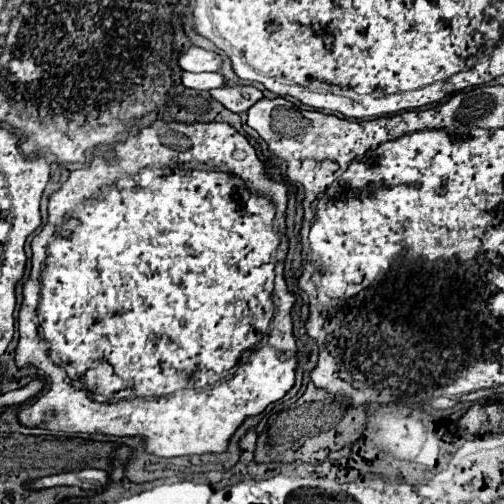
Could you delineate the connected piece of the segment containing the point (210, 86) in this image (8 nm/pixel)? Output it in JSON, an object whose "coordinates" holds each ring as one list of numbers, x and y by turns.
{"coordinates":[[182,72,182,84,186,88,194,88,194,90,214,90,214,88,226,86,226,78,220,72,212,72,212,74]]}

